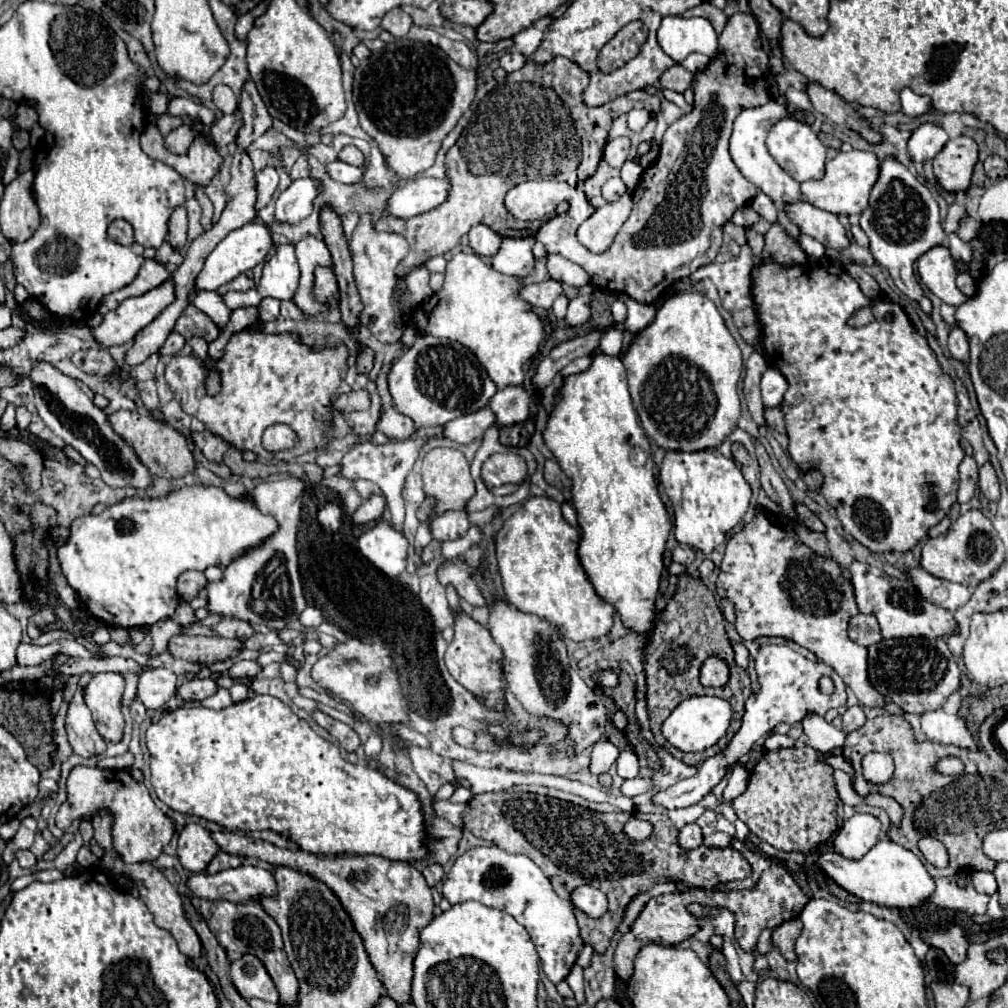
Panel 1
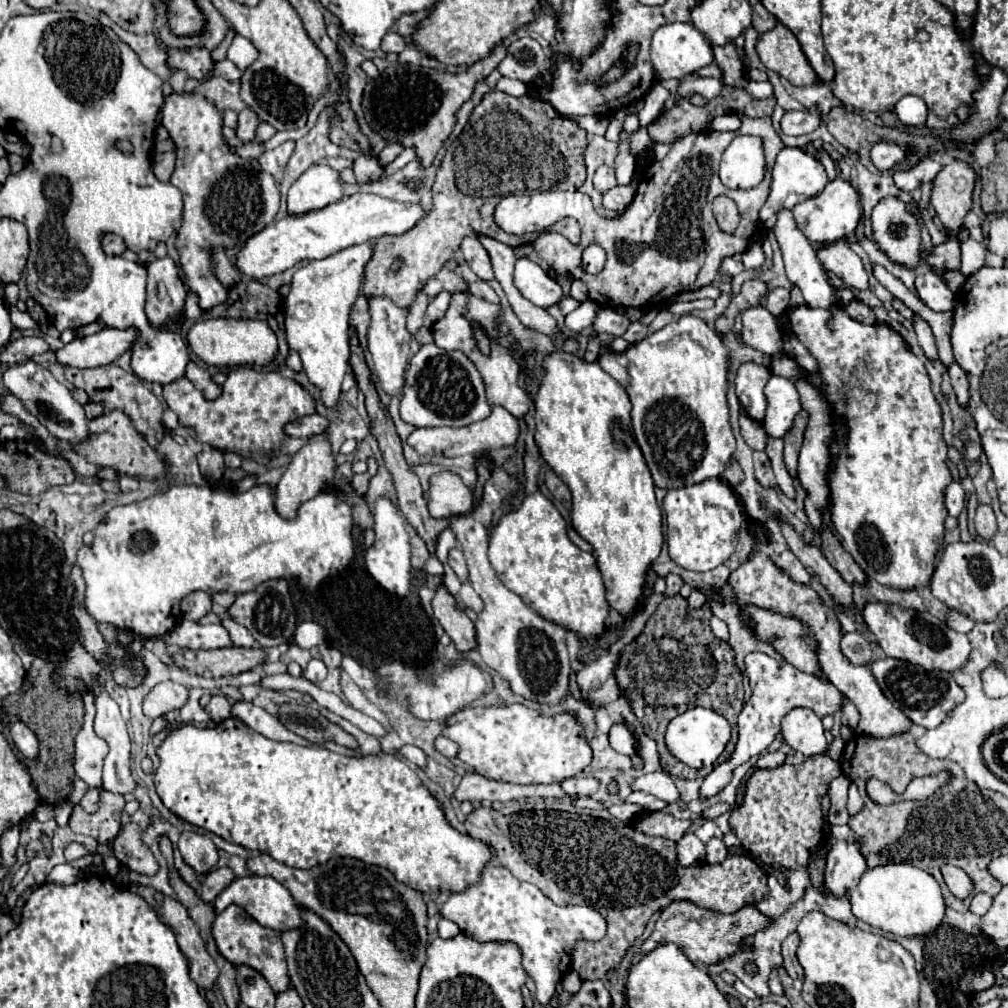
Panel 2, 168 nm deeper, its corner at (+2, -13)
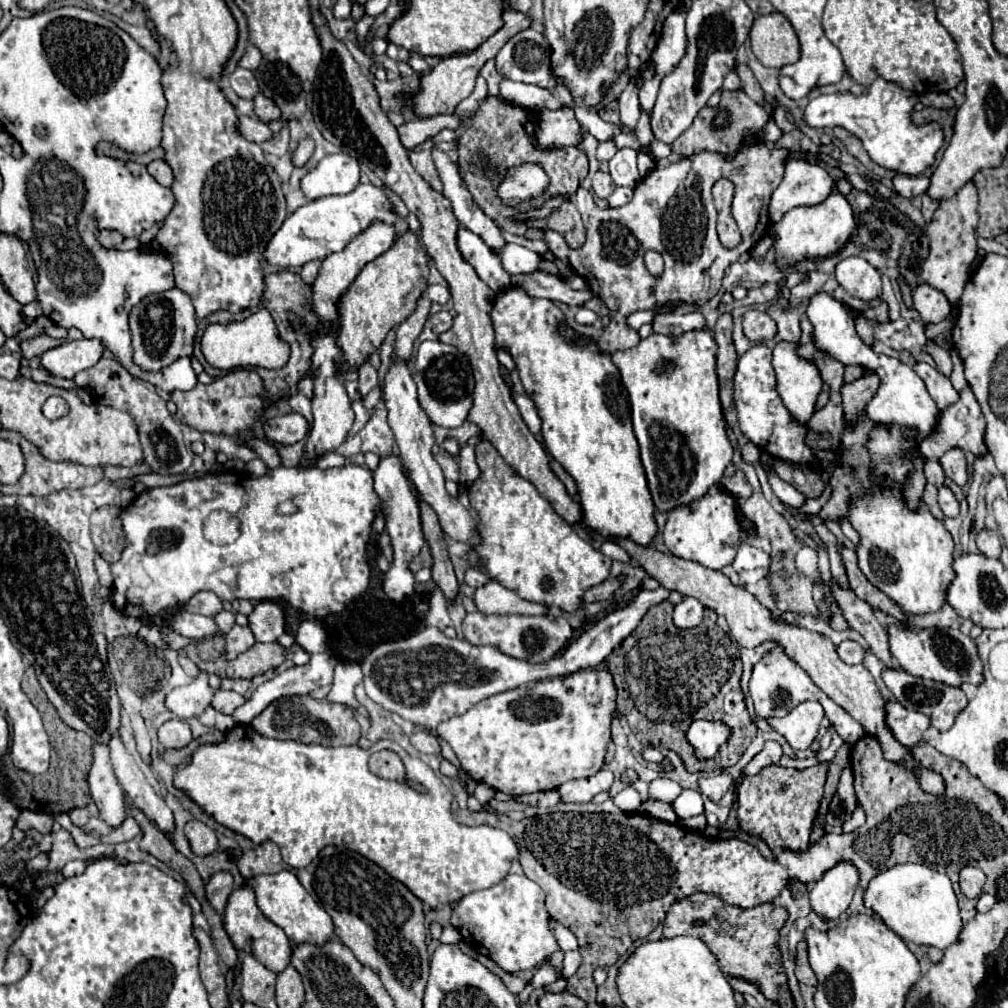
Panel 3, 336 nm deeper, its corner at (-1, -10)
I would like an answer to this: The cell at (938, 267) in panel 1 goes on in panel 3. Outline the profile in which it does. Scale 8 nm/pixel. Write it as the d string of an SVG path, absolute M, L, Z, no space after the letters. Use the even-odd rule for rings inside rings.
M921 283L915 289L913 305L925 325L939 323L951 313L951 305L947 303L945 295L941 291L935 291L933 287L927 287L927 283Z

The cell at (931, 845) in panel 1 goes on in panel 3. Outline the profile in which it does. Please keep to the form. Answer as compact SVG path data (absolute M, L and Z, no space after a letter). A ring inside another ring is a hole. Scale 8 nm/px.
M965 867L959 875L959 885L961 885L961 891L967 899L975 899L981 895L983 891L983 885L985 885L985 875L983 871L979 871L977 867Z

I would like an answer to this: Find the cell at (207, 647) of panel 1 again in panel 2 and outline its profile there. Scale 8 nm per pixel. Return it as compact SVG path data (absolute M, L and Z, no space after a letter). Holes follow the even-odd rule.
M228 646L220 650L184 648L172 658L184 670L194 670L196 674L206 678L218 678L252 670L254 666L266 660L266 652L262 648L238 648L238 646Z

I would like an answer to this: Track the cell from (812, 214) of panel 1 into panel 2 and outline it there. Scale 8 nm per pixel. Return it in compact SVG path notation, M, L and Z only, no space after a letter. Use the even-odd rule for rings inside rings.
M844 238L836 242L824 242L818 246L818 260L828 270L840 276L848 286L852 288L868 288L868 272L864 270L864 264L860 256L848 246Z

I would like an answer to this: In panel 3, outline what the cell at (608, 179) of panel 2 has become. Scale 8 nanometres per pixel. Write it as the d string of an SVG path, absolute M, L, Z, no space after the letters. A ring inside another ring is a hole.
M597 171L597 173L593 175L593 193L595 193L597 197L607 199L613 191L615 191L615 183L613 183L611 175L609 175L609 173L603 173L603 171Z

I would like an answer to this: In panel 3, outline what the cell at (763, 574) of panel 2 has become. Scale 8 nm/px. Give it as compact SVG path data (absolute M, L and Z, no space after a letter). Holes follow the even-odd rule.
M887 703L885 711L887 711L887 725L899 743L903 743L905 747L915 747L921 741L925 741L923 733L931 727L927 715L919 711L907 711L899 703Z

